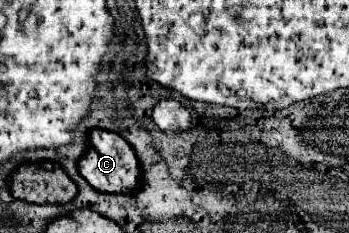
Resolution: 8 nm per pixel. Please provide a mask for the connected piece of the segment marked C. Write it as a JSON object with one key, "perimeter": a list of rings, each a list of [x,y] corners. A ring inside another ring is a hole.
{"perimeter":[[[103,129],[91,131],[91,149],[79,161],[79,173],[89,181],[91,187],[103,193],[131,195],[131,193],[139,193],[139,189],[143,187],[143,169],[131,145],[121,135]]]}

